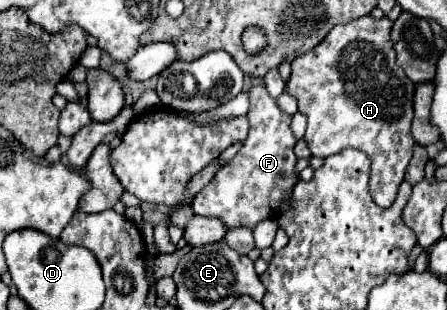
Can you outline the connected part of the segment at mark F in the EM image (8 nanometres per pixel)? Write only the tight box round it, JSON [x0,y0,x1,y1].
[192,86,296,228]

